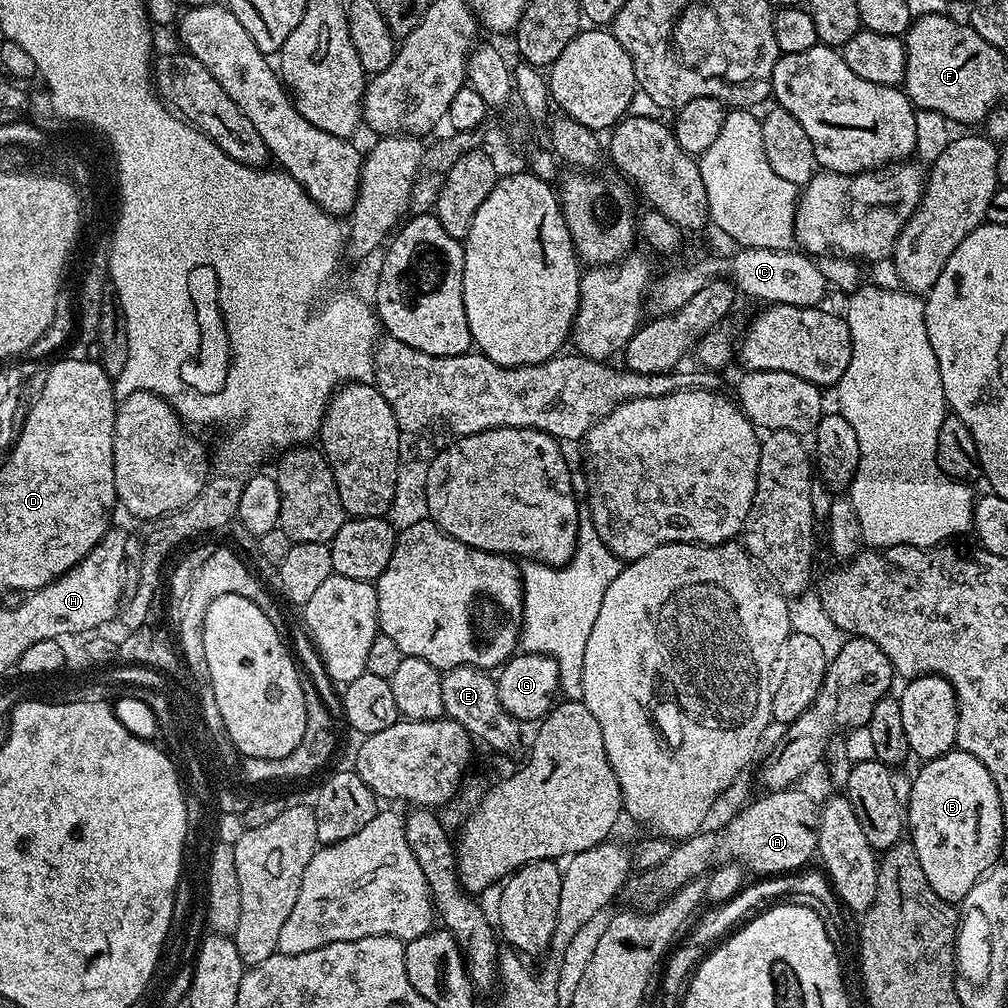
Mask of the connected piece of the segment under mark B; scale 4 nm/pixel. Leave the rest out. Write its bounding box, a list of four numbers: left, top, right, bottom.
[906,752,1006,906]

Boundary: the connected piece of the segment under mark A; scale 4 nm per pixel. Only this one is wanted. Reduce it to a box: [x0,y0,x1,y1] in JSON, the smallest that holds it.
[624,786,819,910]

